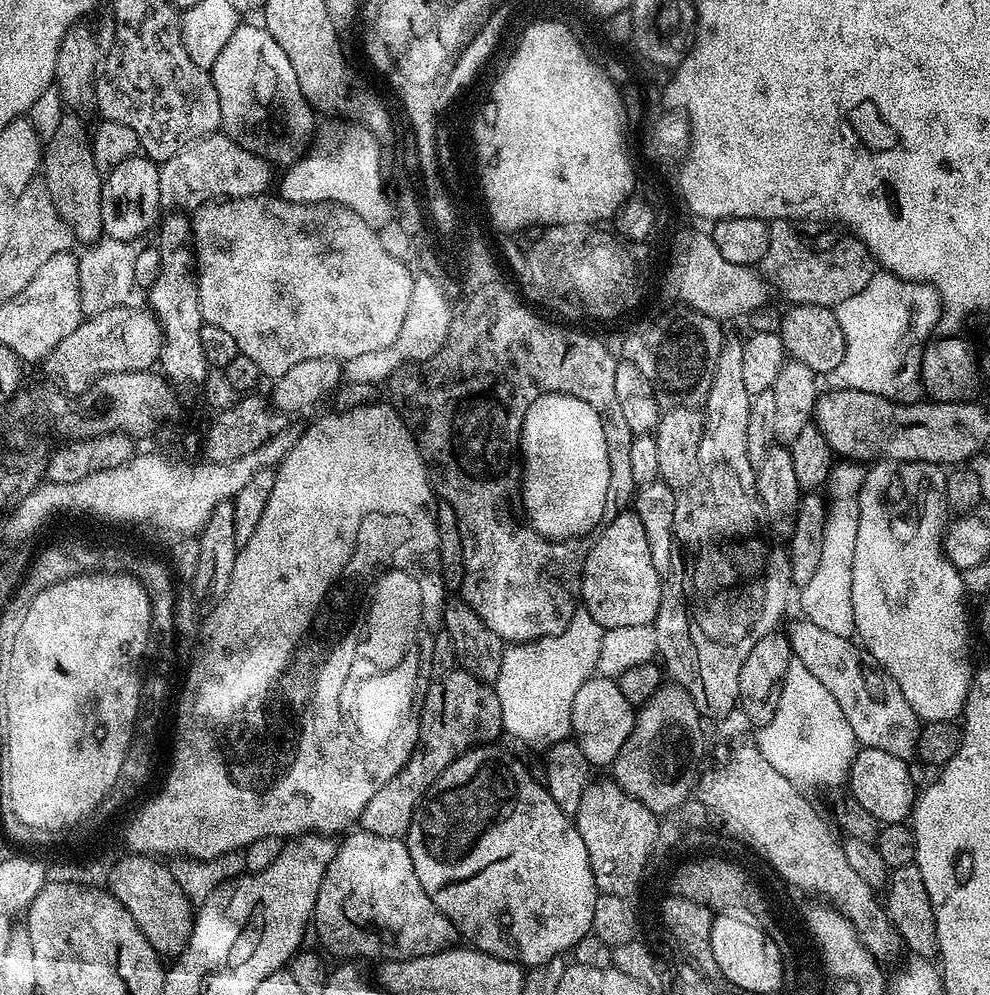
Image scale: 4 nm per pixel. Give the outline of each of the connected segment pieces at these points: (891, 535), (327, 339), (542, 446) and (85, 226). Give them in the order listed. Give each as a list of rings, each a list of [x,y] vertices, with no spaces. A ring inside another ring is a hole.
[[[904,462],[893,472],[887,472],[884,466],[872,466],[867,469],[864,485],[860,488],[858,502],[858,539],[854,541],[854,570],[852,571],[852,601],[854,602],[855,635],[862,641],[863,647],[874,657],[877,664],[898,682],[906,702],[914,710],[921,722],[933,724],[943,720],[955,721],[963,713],[968,702],[968,694],[972,690],[974,667],[972,668],[972,628],[968,625],[968,604],[964,601],[966,589],[961,569],[955,568],[944,553],[944,534],[950,520],[946,482],[948,477],[945,469],[939,464],[923,462]]]
[[[272,194],[263,196],[237,196],[227,200],[218,200],[200,205],[195,209],[192,221],[192,243],[196,257],[196,285],[200,295],[200,317],[210,326],[227,330],[234,342],[238,342],[241,356],[250,358],[258,366],[261,377],[275,378],[284,376],[286,370],[298,366],[306,358],[330,358],[347,362],[358,354],[370,354],[374,350],[386,350],[398,338],[402,322],[406,322],[406,310],[410,310],[413,273],[408,273],[408,264],[402,260],[390,258],[380,241],[377,229],[367,224],[348,208],[335,204],[291,204]]]
[[[554,388],[544,400],[536,402],[530,410],[526,424],[526,452],[528,452],[528,482],[526,498],[532,516],[540,530],[542,542],[564,540],[574,542],[578,534],[586,534],[598,522],[606,522],[610,488],[614,482],[614,460],[610,460],[610,442],[608,442],[608,422],[600,406],[588,402],[586,398]]]
[[[72,114],[64,115],[54,130],[54,138],[43,145],[42,179],[46,190],[50,190],[50,202],[54,204],[54,210],[58,210],[62,222],[79,243],[81,240],[81,245],[91,246],[104,236],[100,197],[102,169],[94,162],[89,133]]]

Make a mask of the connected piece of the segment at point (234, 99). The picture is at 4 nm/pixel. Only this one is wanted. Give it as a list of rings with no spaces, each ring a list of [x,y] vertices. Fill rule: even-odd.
[[[248,22],[239,24],[234,34],[230,34],[230,42],[222,46],[222,54],[218,54],[214,66],[210,69],[220,103],[220,123],[226,135],[246,150],[263,156],[273,165],[291,166],[300,159],[313,139],[314,109],[304,99],[302,90],[298,86],[298,77],[294,74],[294,66],[290,66],[290,58],[286,58],[282,46],[274,42],[267,28],[259,23],[256,24],[248,24]]]

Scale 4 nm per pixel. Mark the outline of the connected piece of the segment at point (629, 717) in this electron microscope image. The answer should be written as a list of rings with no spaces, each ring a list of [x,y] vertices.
[[[593,674],[578,687],[572,706],[571,735],[582,754],[586,754],[589,765],[611,766],[630,738],[635,721],[634,706],[626,702],[626,698],[622,698],[622,690],[615,679]]]

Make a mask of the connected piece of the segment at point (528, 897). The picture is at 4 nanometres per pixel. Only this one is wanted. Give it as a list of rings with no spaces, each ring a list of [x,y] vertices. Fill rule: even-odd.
[[[477,746],[469,752],[464,752],[430,786],[430,790],[416,808],[414,818],[410,822],[406,833],[406,843],[410,850],[410,862],[414,862],[414,874],[418,874],[418,882],[422,882],[422,890],[430,894],[430,902],[442,910],[450,918],[457,933],[464,936],[471,947],[497,956],[500,960],[510,960],[521,966],[537,966],[550,959],[563,957],[571,953],[572,947],[589,935],[594,922],[594,902],[598,889],[594,882],[594,874],[590,870],[590,858],[586,854],[586,842],[578,834],[575,823],[550,798],[547,787],[534,782],[522,761],[513,755],[503,752],[496,746]]]

